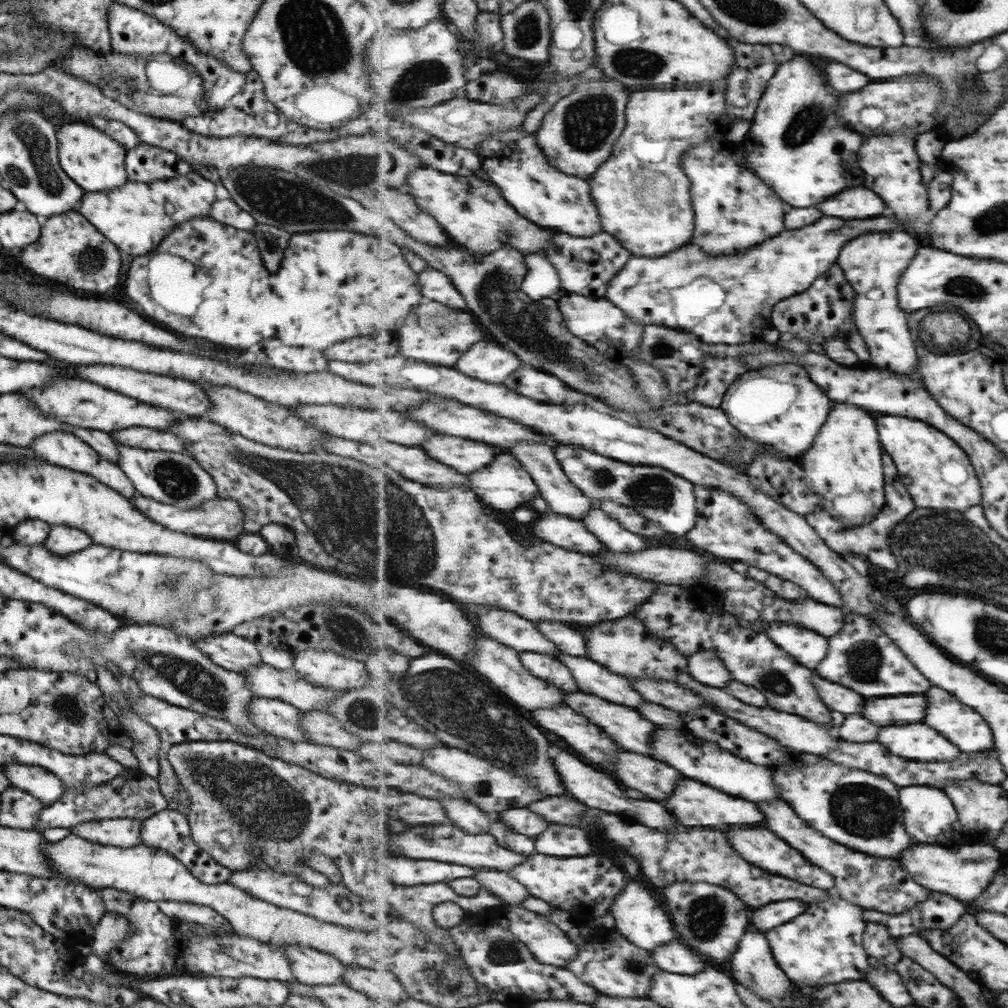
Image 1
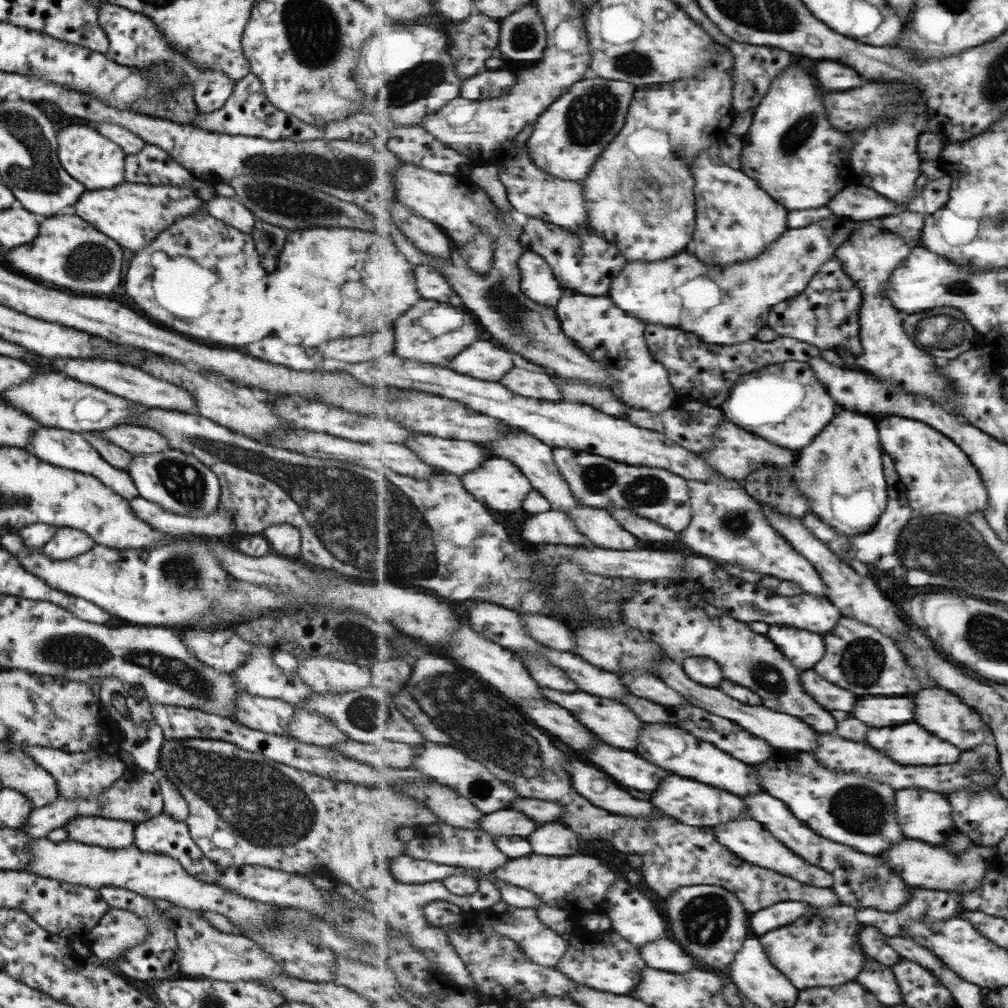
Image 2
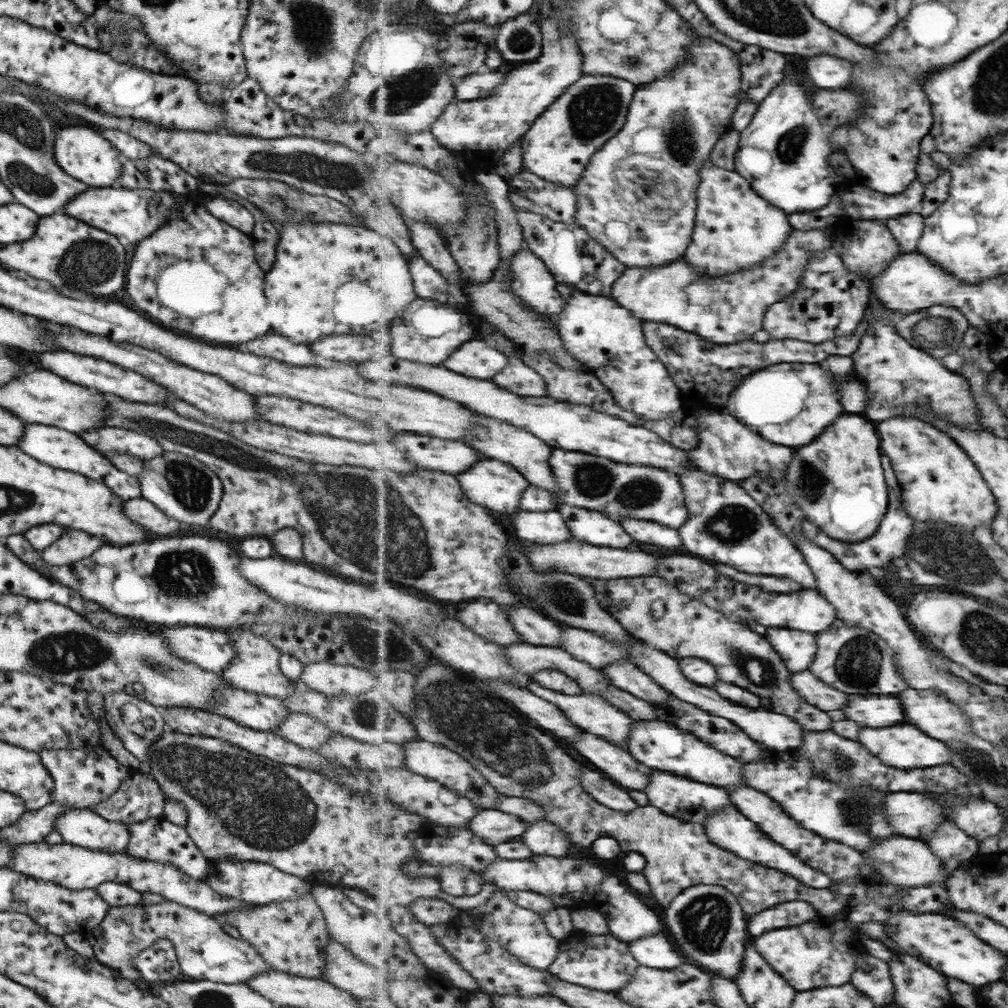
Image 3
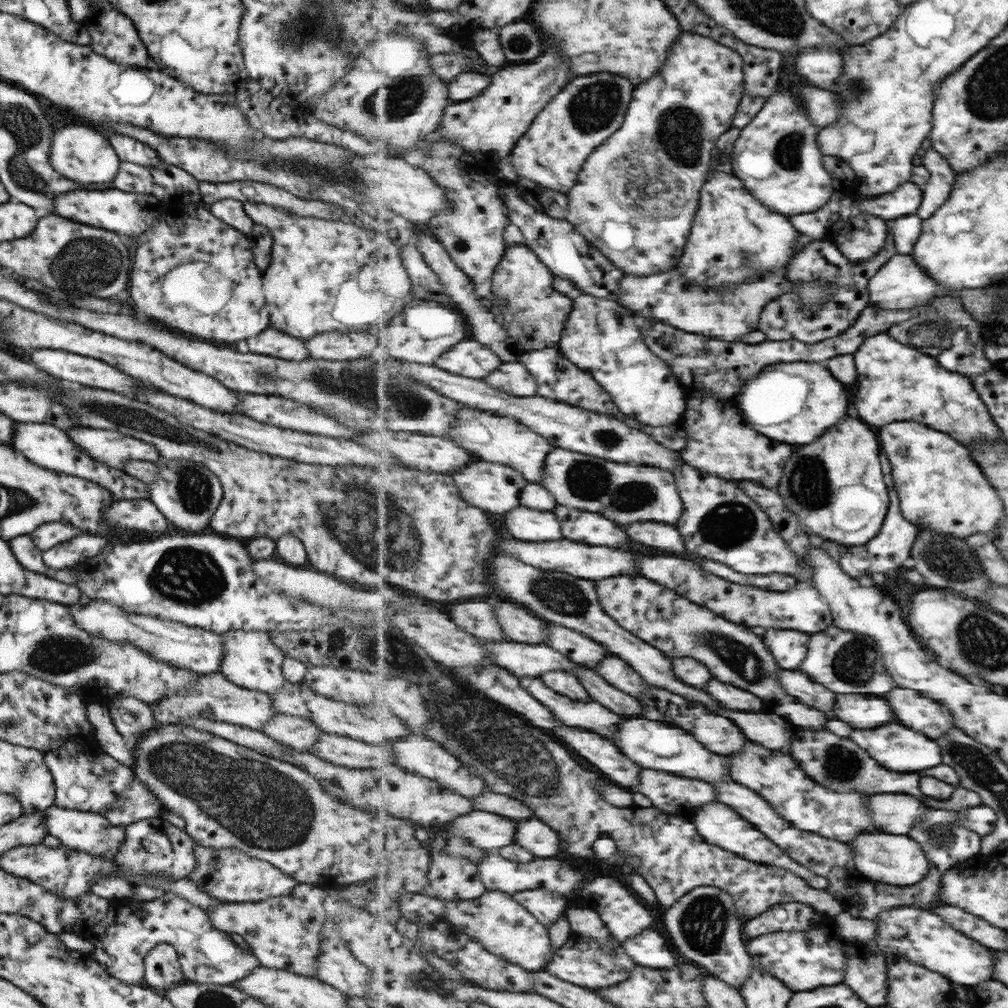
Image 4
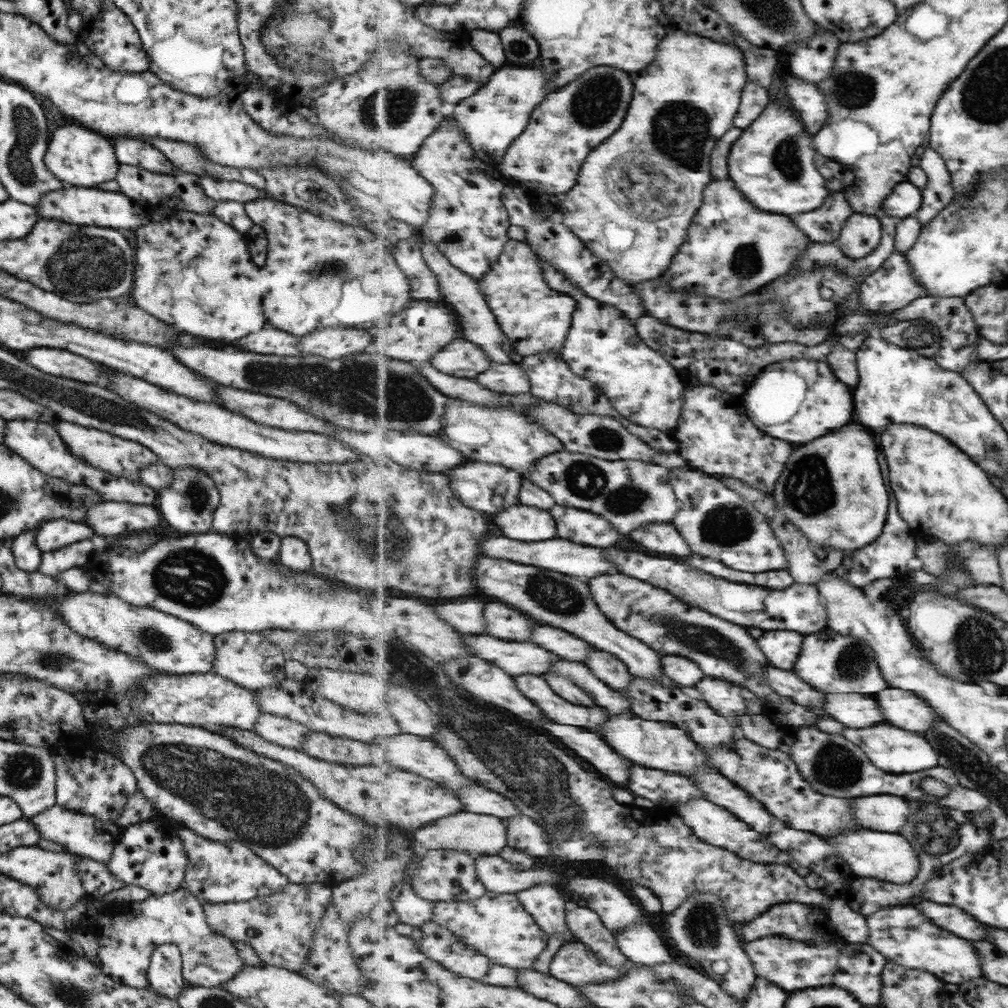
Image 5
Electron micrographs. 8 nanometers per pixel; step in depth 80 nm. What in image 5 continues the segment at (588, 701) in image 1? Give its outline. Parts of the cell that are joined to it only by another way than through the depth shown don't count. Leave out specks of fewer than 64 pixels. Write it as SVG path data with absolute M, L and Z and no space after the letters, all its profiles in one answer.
M528 674L514 677L517 688L559 724L583 726L593 728L593 732L601 732L601 726L609 720L609 714L601 706L585 708L563 700L559 694L553 692L553 688L547 684L542 675Z

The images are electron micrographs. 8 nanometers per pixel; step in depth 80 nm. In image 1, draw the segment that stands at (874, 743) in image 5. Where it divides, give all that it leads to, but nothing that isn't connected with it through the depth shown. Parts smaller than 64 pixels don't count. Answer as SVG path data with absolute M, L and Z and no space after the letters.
M927 724L881 728L877 742L887 746L897 756L917 762L949 762L961 754L953 742Z

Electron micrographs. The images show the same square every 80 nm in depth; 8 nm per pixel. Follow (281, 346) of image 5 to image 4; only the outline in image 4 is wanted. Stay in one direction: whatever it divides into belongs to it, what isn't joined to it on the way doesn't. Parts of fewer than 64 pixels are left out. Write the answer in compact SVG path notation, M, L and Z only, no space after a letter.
M271 328L259 332L257 336L249 337L249 340L245 340L245 346L247 348L242 348L244 351L283 360L300 361L308 356L305 347L297 338L291 338Z

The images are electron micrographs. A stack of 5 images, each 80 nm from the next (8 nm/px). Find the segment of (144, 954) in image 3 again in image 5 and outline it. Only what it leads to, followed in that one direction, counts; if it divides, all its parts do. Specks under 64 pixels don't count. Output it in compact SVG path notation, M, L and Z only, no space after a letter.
M171 943L160 944L155 947L149 960L147 988L165 998L175 999L187 985L180 974L181 960L177 946Z

